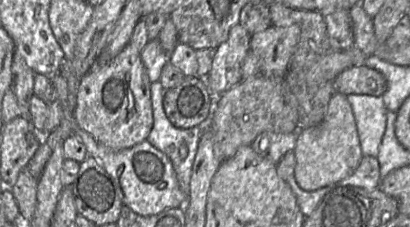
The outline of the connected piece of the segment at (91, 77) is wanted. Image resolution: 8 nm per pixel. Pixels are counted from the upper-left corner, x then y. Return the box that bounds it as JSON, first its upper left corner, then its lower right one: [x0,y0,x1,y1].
[25,45,153,178]

